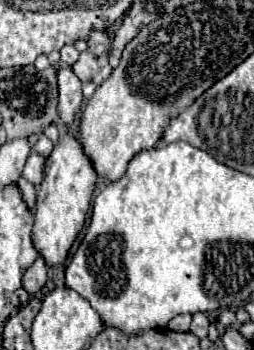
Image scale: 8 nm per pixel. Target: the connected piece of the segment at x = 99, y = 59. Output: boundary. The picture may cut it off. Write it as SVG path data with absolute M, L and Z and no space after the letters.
M92 30L86 42L88 48L86 52L80 52L80 58L76 60L72 70L82 82L102 84L112 72L112 66L108 62L112 50L112 36L108 34L108 30Z

